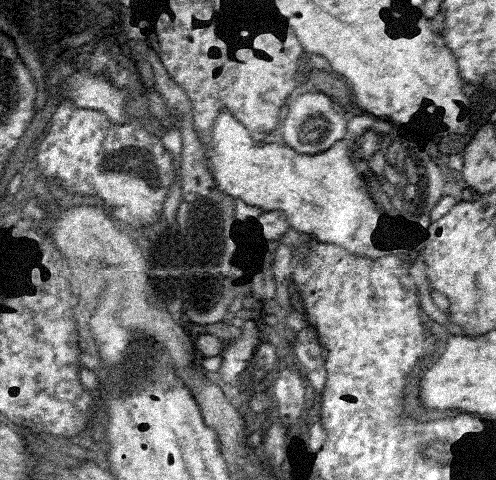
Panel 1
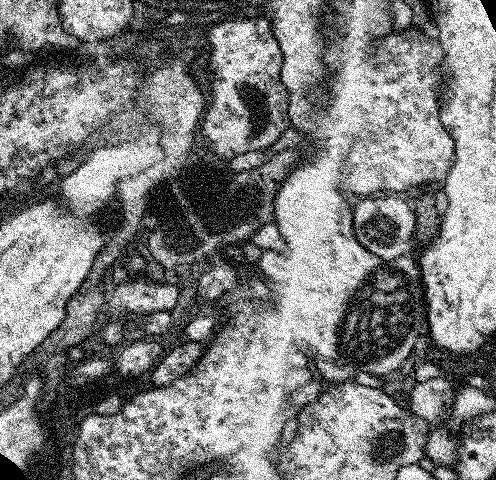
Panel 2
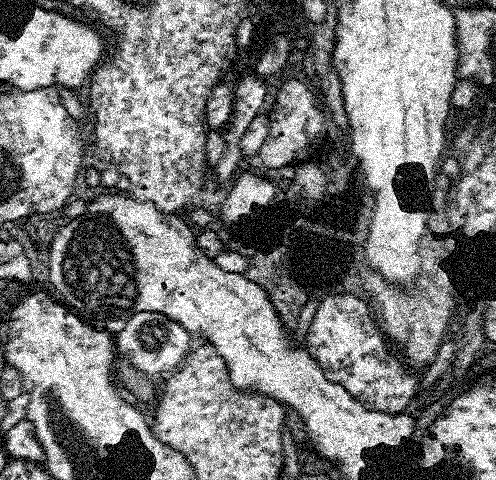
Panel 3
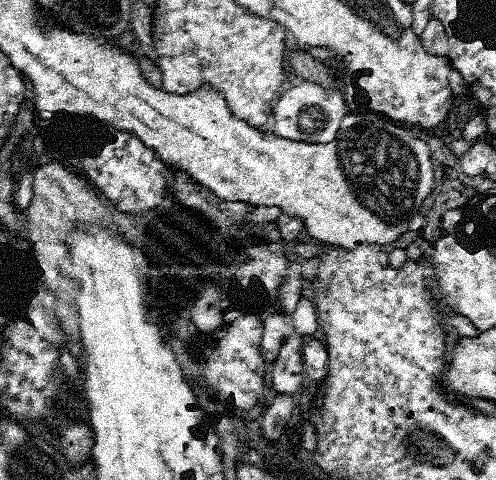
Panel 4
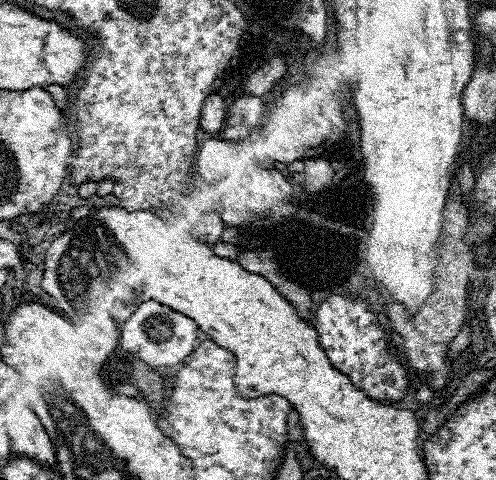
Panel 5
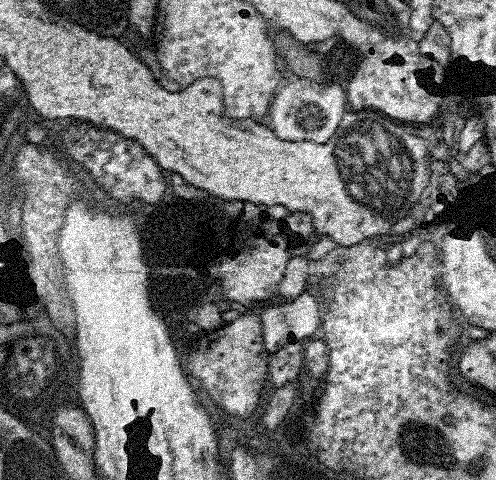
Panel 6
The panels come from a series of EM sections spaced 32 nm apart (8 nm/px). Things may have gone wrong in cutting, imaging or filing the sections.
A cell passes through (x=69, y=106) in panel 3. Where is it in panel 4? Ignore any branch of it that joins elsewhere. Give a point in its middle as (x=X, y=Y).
(x=465, y=328)

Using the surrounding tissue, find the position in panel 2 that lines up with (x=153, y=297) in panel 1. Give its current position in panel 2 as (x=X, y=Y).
(x=150, y=196)

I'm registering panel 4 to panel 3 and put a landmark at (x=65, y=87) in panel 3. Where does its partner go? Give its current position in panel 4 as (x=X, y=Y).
(x=467, y=335)

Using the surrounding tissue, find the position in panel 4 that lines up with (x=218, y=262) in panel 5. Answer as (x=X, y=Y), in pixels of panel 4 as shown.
(x=275, y=200)

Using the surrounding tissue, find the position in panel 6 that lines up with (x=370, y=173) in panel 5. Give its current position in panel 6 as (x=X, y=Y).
(x=158, y=332)

